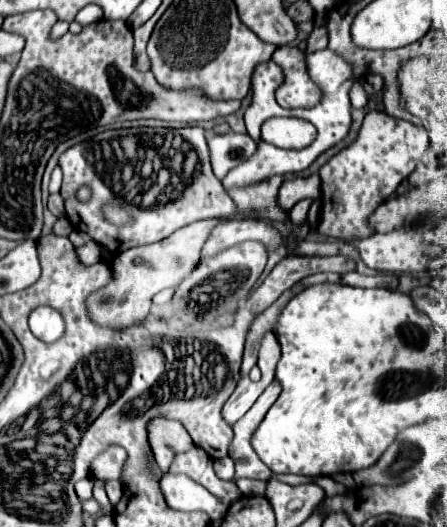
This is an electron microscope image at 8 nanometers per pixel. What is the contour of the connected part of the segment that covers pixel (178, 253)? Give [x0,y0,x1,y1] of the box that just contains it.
[91,219,223,329]

